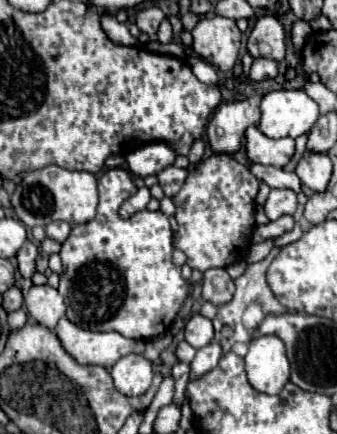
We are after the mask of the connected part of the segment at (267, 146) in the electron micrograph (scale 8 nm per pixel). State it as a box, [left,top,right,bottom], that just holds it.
[244,125,294,167]

